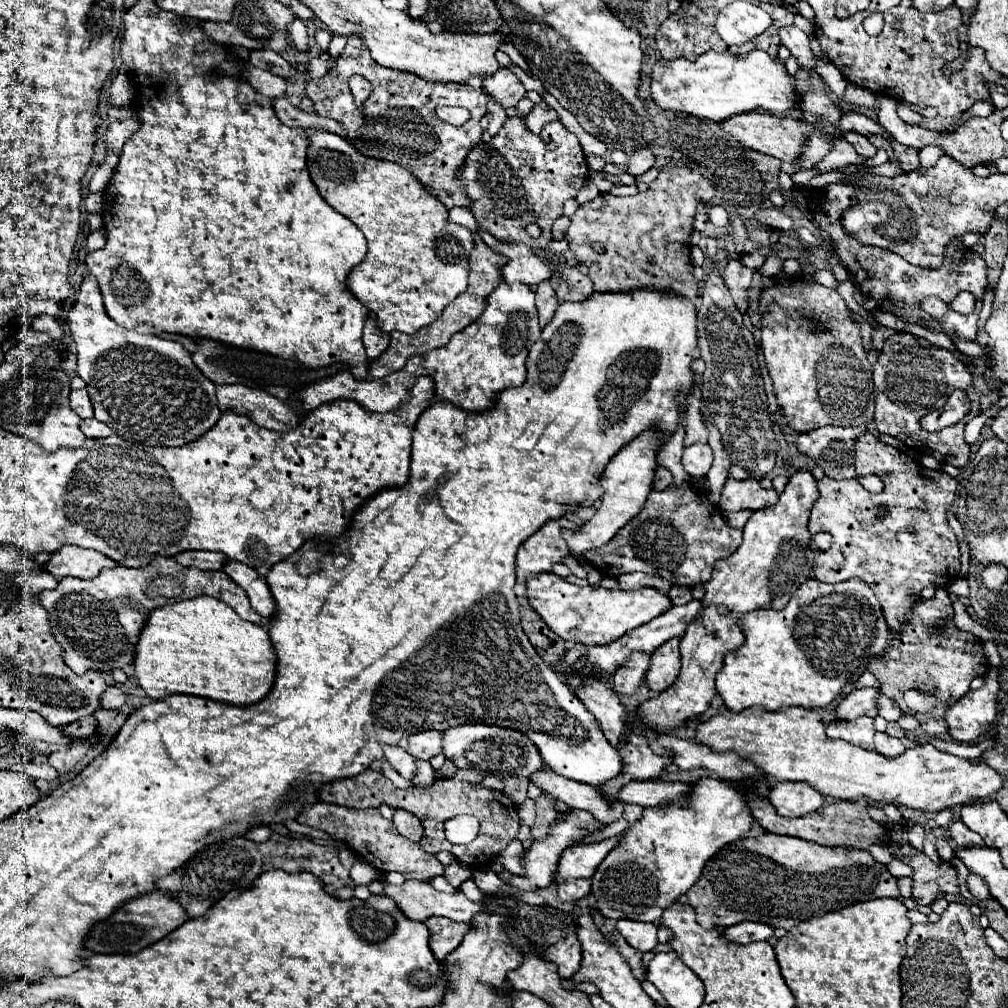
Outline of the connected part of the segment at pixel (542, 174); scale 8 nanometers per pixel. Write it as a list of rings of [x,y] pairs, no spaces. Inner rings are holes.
[[[508,118],[502,130],[492,138],[490,144],[482,142],[474,150],[470,150],[464,168],[460,170],[460,184],[468,190],[472,198],[472,214],[480,228],[488,230],[500,242],[524,242],[528,246],[546,246],[552,240],[552,224],[562,216],[562,206],[566,200],[576,198],[580,188],[588,182],[588,164],[578,144],[578,138],[570,134],[558,120],[548,122],[542,128],[540,136],[534,136],[522,118]],[[546,142],[556,142],[556,150],[548,150]],[[528,224],[536,224],[542,230],[540,238],[530,238],[526,232]]]

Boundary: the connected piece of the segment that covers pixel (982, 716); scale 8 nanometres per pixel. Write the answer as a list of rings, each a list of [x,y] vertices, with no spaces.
[[[990,668],[990,672],[984,678],[984,686],[978,690],[970,690],[960,698],[960,702],[954,702],[944,718],[948,724],[948,734],[958,742],[974,742],[986,734],[990,724],[996,722],[998,716],[998,674],[996,668]]]

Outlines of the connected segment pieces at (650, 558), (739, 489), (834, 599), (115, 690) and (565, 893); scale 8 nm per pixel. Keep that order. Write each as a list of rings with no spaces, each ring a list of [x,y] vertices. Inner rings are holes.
[[[684,482],[680,486],[670,486],[664,492],[652,490],[642,512],[606,546],[584,552],[584,560],[602,576],[618,578],[628,572],[646,572],[660,578],[672,578],[678,586],[694,586],[708,582],[714,562],[732,554],[740,542],[742,530],[728,526],[718,508],[708,502],[708,496],[700,494],[694,484]]]
[[[728,478],[722,490],[722,510],[760,510],[774,506],[778,502],[778,492],[774,488],[762,488],[758,480],[734,480]]]
[[[810,578],[808,582],[804,582],[804,584],[798,588],[798,592],[790,598],[790,602],[788,602],[788,606],[786,606],[784,610],[780,610],[780,612],[776,612],[776,610],[752,610],[752,612],[748,612],[748,614],[744,614],[744,616],[738,618],[738,626],[740,626],[742,632],[744,632],[744,644],[742,644],[738,650],[728,652],[728,654],[724,656],[722,668],[720,668],[718,676],[716,676],[716,692],[720,694],[724,706],[726,706],[728,710],[732,710],[732,712],[742,712],[742,710],[746,710],[746,708],[750,708],[750,706],[762,706],[762,708],[766,708],[766,710],[780,710],[780,708],[784,708],[784,706],[804,706],[804,708],[808,708],[808,710],[814,710],[814,708],[828,708],[828,706],[840,696],[840,692],[842,692],[842,688],[846,686],[846,682],[848,682],[848,680],[854,680],[856,676],[860,676],[860,674],[866,670],[870,658],[884,654],[884,650],[886,650],[886,646],[888,646],[888,638],[890,638],[890,628],[888,628],[888,624],[886,624],[886,620],[884,620],[884,616],[882,616],[882,608],[880,608],[880,604],[878,604],[874,592],[872,592],[862,580],[858,580],[858,578],[840,582],[840,584],[824,584],[824,582],[818,582],[818,580]]]
[[[118,686],[106,688],[106,692],[100,696],[100,708],[102,710],[118,710],[126,700],[126,694]]]
[[[572,880],[558,884],[558,898],[562,902],[576,902],[590,894],[590,880]]]

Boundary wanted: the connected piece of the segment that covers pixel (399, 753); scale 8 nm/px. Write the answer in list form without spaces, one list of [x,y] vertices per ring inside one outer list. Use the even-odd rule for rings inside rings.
[[[384,744],[382,748],[384,748],[384,758],[394,766],[394,770],[396,770],[400,776],[412,780],[414,774],[416,774],[414,758],[412,758],[406,750],[402,750],[400,746],[386,746],[386,744]]]

